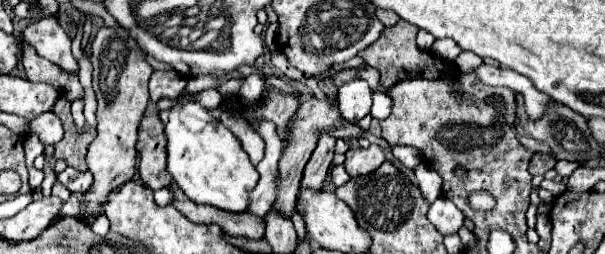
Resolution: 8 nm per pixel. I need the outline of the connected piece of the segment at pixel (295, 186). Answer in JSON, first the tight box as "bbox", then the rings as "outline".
{"bbox":[271,96,363,218],"outline":[[[309,96],[307,100],[301,102],[301,106],[297,108],[295,116],[289,120],[287,124],[287,132],[285,132],[285,144],[283,144],[283,152],[277,164],[277,200],[271,206],[271,212],[277,212],[285,218],[293,216],[293,206],[295,206],[295,198],[297,192],[301,188],[301,178],[303,178],[303,168],[311,156],[311,152],[315,150],[315,144],[319,140],[319,136],[327,132],[335,138],[343,138],[343,140],[351,140],[351,138],[359,138],[363,134],[363,130],[357,124],[351,124],[343,118],[339,118],[339,110],[333,108],[327,100],[317,100],[313,96]]]}

